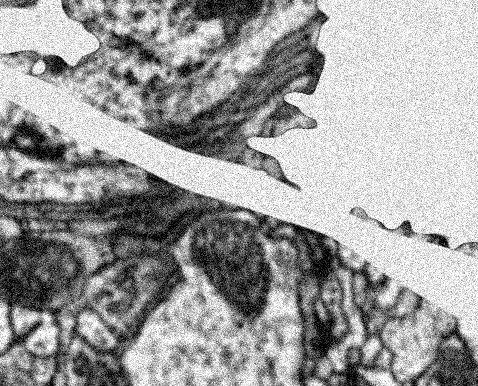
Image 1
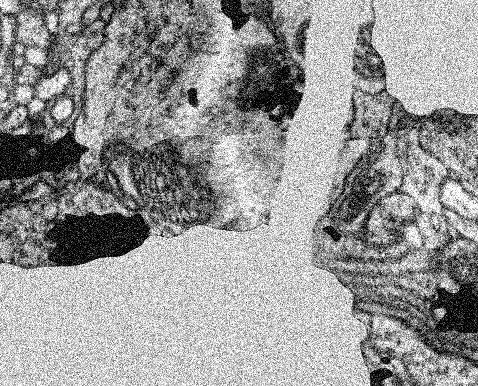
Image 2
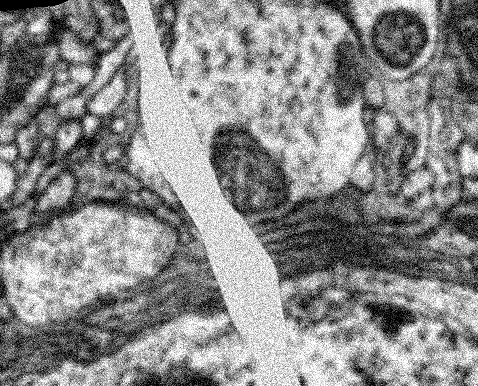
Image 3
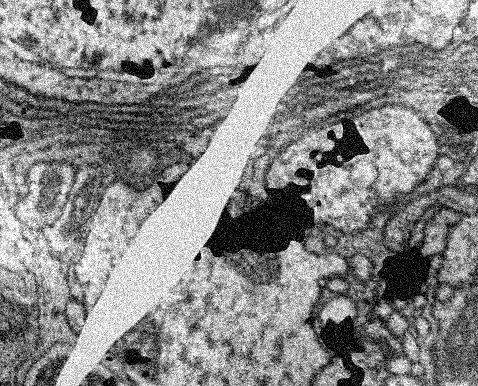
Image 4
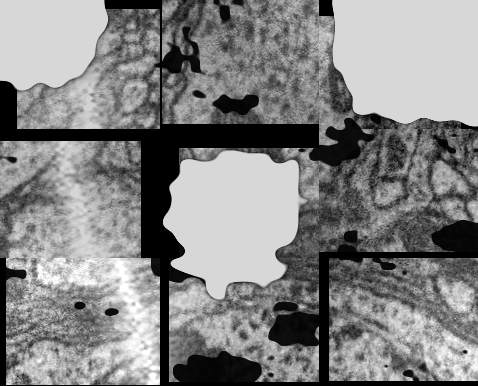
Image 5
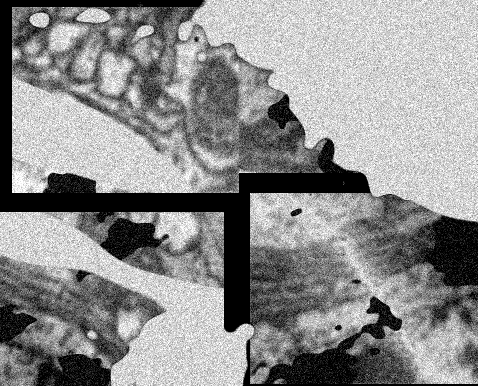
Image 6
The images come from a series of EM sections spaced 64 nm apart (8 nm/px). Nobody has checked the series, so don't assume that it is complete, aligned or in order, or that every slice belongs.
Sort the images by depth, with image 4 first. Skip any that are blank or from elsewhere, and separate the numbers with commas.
4, 2, 3, 5, 1, 6

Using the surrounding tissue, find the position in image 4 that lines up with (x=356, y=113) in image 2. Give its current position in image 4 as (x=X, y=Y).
(x=66, y=321)

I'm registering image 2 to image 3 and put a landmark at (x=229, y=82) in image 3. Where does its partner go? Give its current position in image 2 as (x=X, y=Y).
(x=135, y=90)

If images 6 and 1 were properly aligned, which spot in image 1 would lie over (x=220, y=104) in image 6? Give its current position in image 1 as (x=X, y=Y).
(x=234, y=273)

